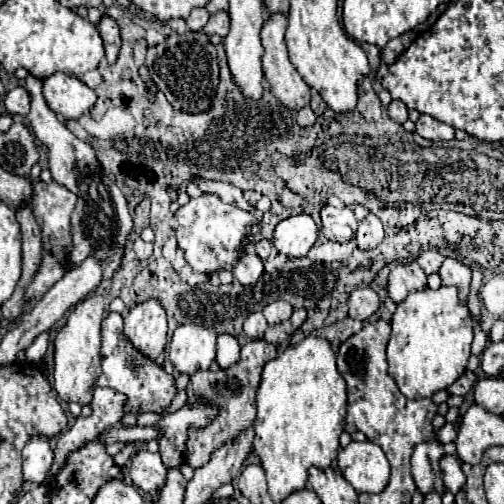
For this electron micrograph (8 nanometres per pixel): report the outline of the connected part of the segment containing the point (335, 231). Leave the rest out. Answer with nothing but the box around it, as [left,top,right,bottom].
[322,206,358,242]

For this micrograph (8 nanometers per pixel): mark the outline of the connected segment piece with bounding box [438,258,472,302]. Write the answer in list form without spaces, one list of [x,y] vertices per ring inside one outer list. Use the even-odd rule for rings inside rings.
[[[446,258],[438,274],[440,274],[444,286],[456,286],[458,288],[460,302],[466,302],[468,300],[468,288],[470,288],[472,272],[470,272],[470,268],[466,264],[462,264],[460,260]]]

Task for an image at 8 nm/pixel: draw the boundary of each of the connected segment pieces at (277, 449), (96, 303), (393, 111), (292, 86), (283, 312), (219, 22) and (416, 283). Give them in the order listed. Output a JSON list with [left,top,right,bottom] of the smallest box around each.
[[254,336,346,502],[54,294,104,406],[388,100,408,124],[262,14,310,110],[264,300,294,324],[202,12,230,36],[388,262,426,304]]

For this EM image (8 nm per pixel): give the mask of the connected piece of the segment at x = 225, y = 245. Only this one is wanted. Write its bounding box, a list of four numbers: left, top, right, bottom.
[174,194,258,276]

